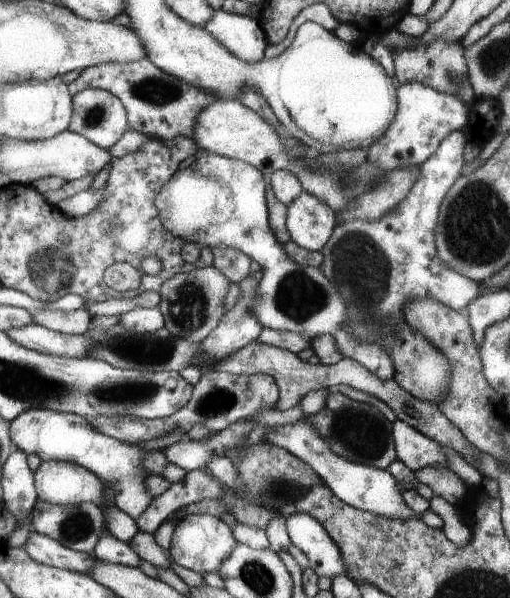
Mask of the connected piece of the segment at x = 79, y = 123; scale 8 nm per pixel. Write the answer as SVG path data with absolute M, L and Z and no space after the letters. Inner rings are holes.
M87 88L73 96L72 121L68 130L81 134L95 145L108 150L129 130L128 112L124 102L110 91L99 88Z

